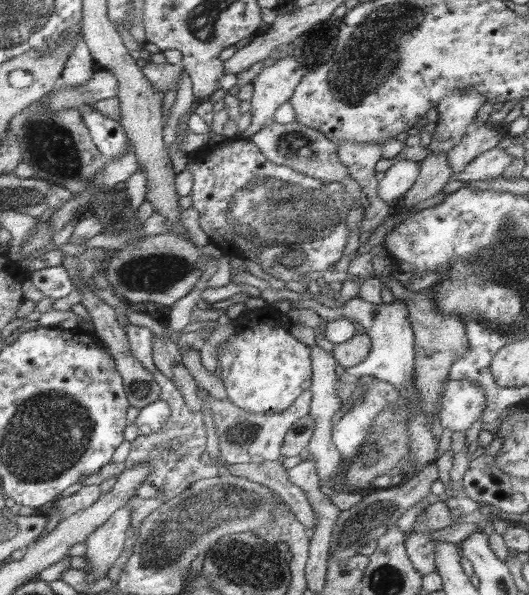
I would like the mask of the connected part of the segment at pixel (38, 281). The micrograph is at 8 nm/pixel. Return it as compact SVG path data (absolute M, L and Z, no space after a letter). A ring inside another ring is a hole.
M62 265L35 270L29 275L43 296L54 301L70 295L75 290L75 283L70 273Z

